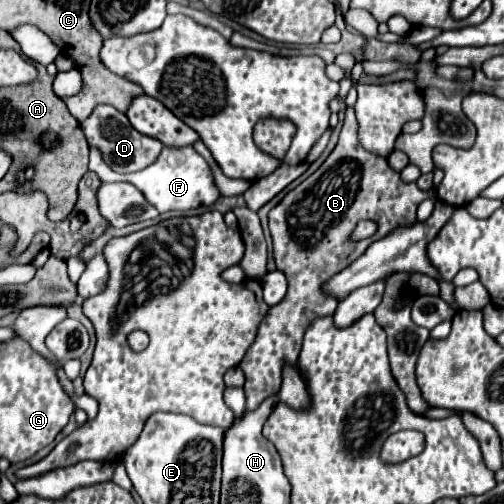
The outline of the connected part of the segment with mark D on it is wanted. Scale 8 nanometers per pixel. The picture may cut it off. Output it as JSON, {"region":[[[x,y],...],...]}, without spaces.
{"region":[[[97,105],[97,109],[81,123],[81,129],[89,141],[91,147],[97,147],[103,155],[103,161],[117,173],[133,173],[141,171],[147,165],[151,165],[157,159],[157,153],[161,153],[163,143],[139,133],[127,119],[125,113],[113,109],[111,105]]]}

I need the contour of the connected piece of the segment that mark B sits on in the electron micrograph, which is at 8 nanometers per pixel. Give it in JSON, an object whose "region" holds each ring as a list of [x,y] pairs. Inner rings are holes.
{"region":[[[353,109],[345,111],[345,123],[339,135],[339,143],[337,147],[331,151],[331,155],[325,159],[325,163],[313,173],[309,175],[301,185],[297,185],[293,191],[289,191],[283,201],[271,209],[269,213],[269,231],[273,237],[273,257],[277,263],[277,269],[285,273],[287,281],[289,281],[289,289],[287,295],[281,303],[269,307],[267,315],[263,317],[259,329],[257,329],[257,337],[253,341],[253,345],[249,347],[249,351],[245,353],[243,361],[241,361],[241,369],[245,371],[245,395],[247,395],[247,409],[255,409],[265,397],[277,393],[281,389],[281,367],[283,361],[293,363],[297,367],[297,357],[299,357],[299,349],[301,349],[301,341],[303,335],[309,327],[309,323],[313,323],[317,317],[327,317],[335,313],[337,301],[333,301],[333,297],[321,297],[321,285],[325,283],[325,279],[333,277],[333,273],[339,273],[341,269],[345,269],[347,265],[351,265],[359,255],[363,255],[367,251],[367,247],[373,241],[379,241],[383,237],[387,237],[391,231],[399,229],[399,227],[411,227],[417,217],[417,205],[427,199],[433,193],[421,191],[417,187],[417,183],[403,183],[399,173],[395,169],[389,167],[387,157],[379,157],[367,149],[361,147],[359,139],[357,139],[357,119]],[[361,219],[373,219],[377,221],[379,229],[373,235],[373,239],[365,239],[365,241],[349,241],[351,231],[355,229],[357,221]]]}

